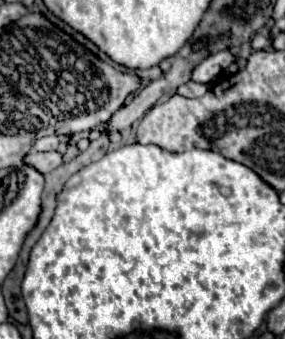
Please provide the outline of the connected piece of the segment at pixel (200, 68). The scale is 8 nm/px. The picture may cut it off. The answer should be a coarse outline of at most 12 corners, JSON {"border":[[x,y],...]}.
{"border":[[230,51],[206,57],[192,71],[192,81],[210,83],[234,61]]}

